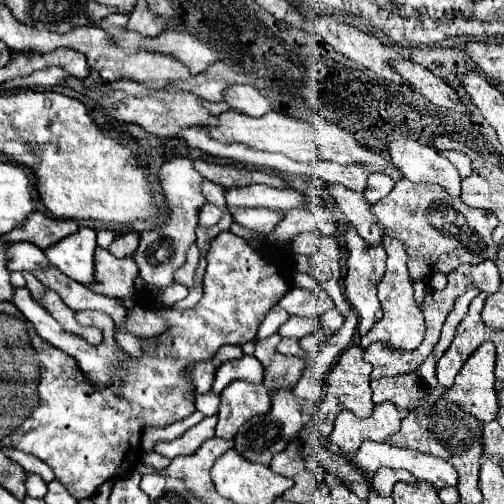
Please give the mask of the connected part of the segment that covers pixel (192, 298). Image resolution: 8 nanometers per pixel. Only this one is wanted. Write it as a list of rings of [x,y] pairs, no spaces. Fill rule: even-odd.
[[[201,257],[198,264],[198,268],[196,269],[195,272],[195,285],[193,288],[189,289],[187,297],[185,297],[185,299],[183,299],[181,303],[177,303],[177,305],[175,305],[177,309],[187,309],[187,307],[193,307],[193,305],[195,305],[195,303],[197,303],[197,301],[201,299],[201,295],[203,295],[202,280],[206,266],[207,266],[206,259],[204,257]]]

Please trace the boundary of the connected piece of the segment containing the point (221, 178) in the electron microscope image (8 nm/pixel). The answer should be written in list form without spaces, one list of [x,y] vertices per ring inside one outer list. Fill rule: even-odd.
[[[201,159],[193,161],[193,167],[209,181],[215,181],[223,187],[243,187],[243,185],[253,185],[253,183],[267,183],[273,187],[289,187],[287,181],[283,181],[277,175],[269,175],[263,171],[249,171],[249,169],[239,169],[233,165],[215,165],[207,163]]]

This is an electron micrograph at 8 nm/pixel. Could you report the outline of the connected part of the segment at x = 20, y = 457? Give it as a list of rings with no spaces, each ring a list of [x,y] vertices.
[[[5,449],[5,455],[7,455],[9,459],[13,459],[15,463],[19,463],[25,471],[31,471],[31,473],[41,475],[41,479],[43,479],[45,483],[51,483],[51,481],[55,479],[53,471],[51,471],[45,463],[41,463],[41,459],[29,455],[29,453],[21,453],[21,451],[17,451],[17,449]]]

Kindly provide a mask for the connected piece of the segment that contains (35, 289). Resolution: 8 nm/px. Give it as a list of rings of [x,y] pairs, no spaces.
[[[23,273],[23,277],[25,277],[25,281],[27,281],[27,289],[31,291],[33,299],[39,303],[41,293],[43,293],[43,285],[41,285],[41,283],[35,279],[35,275],[33,275],[33,273]]]

